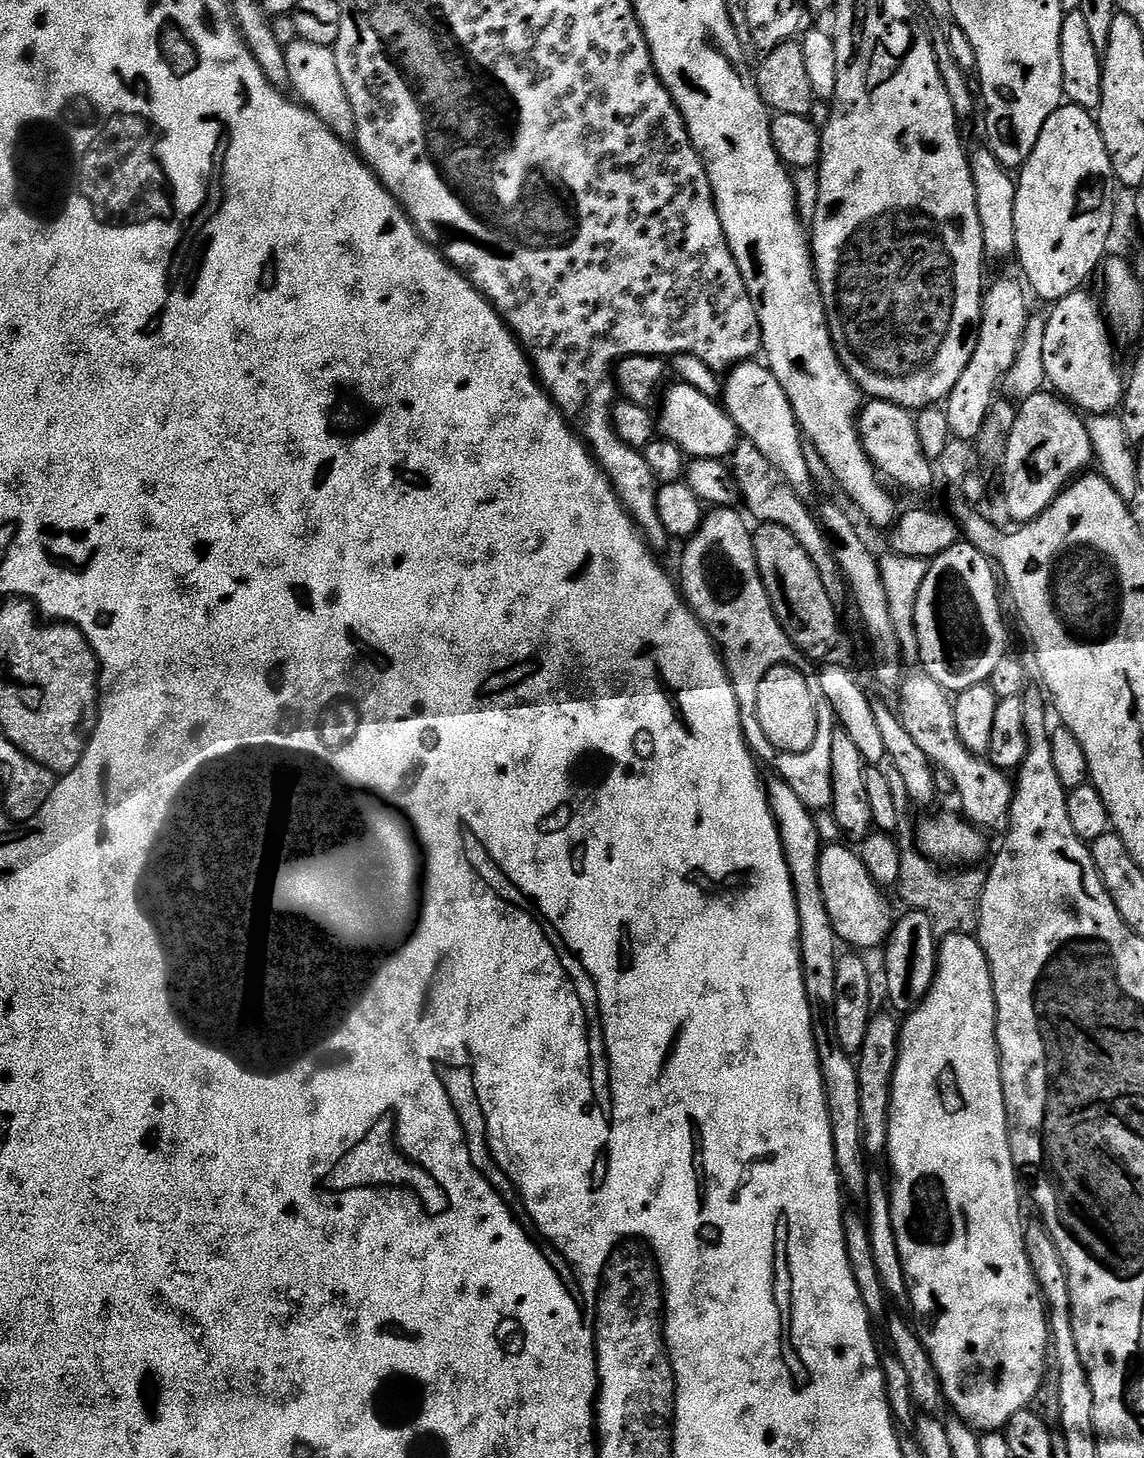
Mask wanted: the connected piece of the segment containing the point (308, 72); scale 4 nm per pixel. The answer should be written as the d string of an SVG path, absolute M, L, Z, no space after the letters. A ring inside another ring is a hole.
M296 39L284 53L286 66L290 69L292 88L297 92L295 95L299 97L304 107L316 113L316 116L322 118L328 128L339 136L355 137L354 110L350 106L350 98L346 98L346 86L342 86L342 74L338 74L335 51L326 46L316 46L314 42Z

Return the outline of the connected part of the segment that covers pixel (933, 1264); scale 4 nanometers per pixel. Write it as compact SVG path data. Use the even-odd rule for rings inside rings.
M950 934L950 935L949 935L949 936L945 936L945 937L943 937L943 939L941 939L941 940L940 940L940 941L939 941L939 944L938 944L938 951L937 951L937 954L936 954L936 977L935 977L935 978L934 978L934 982L933 982L933 983L932 983L932 988L931 988L931 989L930 989L930 990L929 990L929 992L928 992L928 996L927 996L927 998L925 998L925 999L924 999L924 1001L922 1001L922 1003L920 1003L920 1007L919 1007L919 1008L915 1008L915 1010L914 1010L914 1011L912 1011L912 1012L910 1012L910 1013L907 1013L907 1016L906 1016L906 1019L905 1019L905 1020L904 1020L904 1021L903 1021L903 1024L902 1024L902 1027L901 1027L901 1029L900 1029L900 1053L899 1053L899 1054L898 1054L898 1062L897 1062L897 1063L896 1063L896 1069L895 1069L895 1070L894 1070L894 1078L893 1078L893 1079L892 1079L892 1101L891 1101L891 1102L890 1102L890 1122L889 1122L889 1123L888 1123L888 1151L887 1151L887 1153L886 1153L886 1161L887 1161L887 1160L888 1160L888 1164L889 1164L889 1166L890 1166L890 1167L892 1167L892 1172L891 1172L891 1171L890 1171L890 1191L891 1191L891 1193L892 1193L892 1217L893 1217L893 1218L894 1218L894 1238L898 1238L898 1254L902 1254L902 1270L906 1270L906 1282L907 1282L907 1283L908 1283L908 1304L909 1304L909 1305L910 1305L910 1309L911 1309L911 1308L912 1308L912 1312L913 1312L913 1313L912 1313L912 1312L911 1312L911 1315L912 1315L912 1316L913 1316L913 1317L914 1317L914 1327L915 1327L915 1330L916 1330L916 1333L918 1333L918 1334L919 1334L919 1335L920 1335L920 1341L922 1341L922 1343L923 1343L923 1344L924 1344L924 1345L925 1345L925 1346L926 1346L926 1350L927 1350L927 1351L928 1351L928 1353L929 1353L929 1354L930 1354L930 1358L931 1358L931 1359L932 1359L932 1361L933 1361L933 1362L934 1362L934 1366L935 1366L935 1367L936 1367L936 1369L937 1369L937 1370L938 1370L938 1378L939 1378L939 1379L940 1379L940 1381L941 1381L941 1382L942 1382L942 1386L943 1386L943 1387L944 1387L944 1399L945 1399L945 1401L946 1401L946 1404L947 1404L947 1407L948 1407L948 1408L949 1408L949 1409L950 1409L950 1408L951 1408L951 1407L952 1407L952 1409L951 1409L951 1411L952 1411L952 1412L953 1412L953 1413L955 1413L955 1415L957 1415L957 1416L960 1416L960 1417L961 1417L961 1418L962 1418L962 1419L964 1419L964 1421L965 1421L965 1422L966 1422L966 1423L967 1423L967 1424L969 1424L969 1425L971 1425L971 1426L972 1426L972 1428L974 1428L974 1429L976 1429L976 1430L1000 1430L1000 1429L1003 1429L1003 1427L1004 1427L1004 1425L1005 1425L1005 1424L1007 1424L1007 1423L1008 1423L1008 1421L1009 1421L1009 1420L1010 1420L1010 1418L1011 1418L1011 1416L1012 1416L1012 1415L1014 1415L1014 1414L1018 1414L1018 1412L1019 1412L1019 1411L1022 1411L1022 1410L1024 1410L1024 1409L1027 1409L1027 1408L1028 1408L1028 1407L1029 1407L1029 1405L1031 1405L1031 1404L1032 1404L1032 1403L1030 1403L1030 1402L1031 1402L1031 1400L1032 1400L1032 1399L1034 1399L1034 1398L1035 1398L1035 1396L1036 1396L1036 1391L1038 1391L1038 1390L1039 1390L1039 1388L1040 1388L1040 1383L1042 1383L1042 1382L1043 1382L1043 1380L1044 1380L1044 1368L1045 1368L1045 1372L1046 1372L1046 1365L1047 1365L1047 1364L1048 1364L1048 1363L1049 1363L1049 1360L1050 1360L1050 1349L1049 1349L1049 1346L1048 1346L1048 1310L1047 1310L1047 1307L1046 1307L1046 1305L1045 1305L1045 1302L1044 1302L1044 1294L1043 1294L1043 1292L1041 1292L1041 1290L1040 1290L1040 1283L1039 1283L1039 1282L1038 1282L1038 1281L1037 1281L1037 1280L1036 1280L1036 1279L1035 1279L1035 1278L1034 1278L1034 1270L1033 1270L1033 1269L1032 1269L1032 1267L1031 1267L1031 1266L1030 1266L1030 1258L1029 1258L1029 1257L1028 1257L1028 1255L1027 1255L1027 1254L1026 1254L1026 1246L1025 1246L1025 1245L1024 1245L1024 1230L1025 1230L1025 1227L1026 1227L1026 1224L1025 1224L1025 1221L1024 1221L1024 1220L1023 1220L1023 1219L1022 1219L1022 1220L1021 1220L1021 1221L1020 1221L1020 1192L1021 1192L1021 1196L1022 1196L1022 1184L1021 1184L1021 1181L1020 1181L1020 1180L1019 1180L1019 1179L1018 1179L1018 1177L1017 1177L1017 1174L1016 1174L1016 1167L1015 1167L1015 1166L1014 1166L1014 1162L1013 1162L1013 1161L1012 1161L1012 1155L1011 1155L1011 1154L1010 1154L1010 1142L1009 1142L1009 1141L1008 1141L1008 1115L1007 1115L1007 1114L1006 1114L1006 1102L1005 1102L1005 1101L1004 1101L1004 1091L1003 1091L1003 1090L1002 1090L1002 1078L1001 1078L1001 1077L1000 1077L1000 1047L999 1047L999 1046L998 1046L998 1042L997 1042L997 1041L996 1041L996 999L995 999L995 998L994 998L994 990L993 990L993 989L992 989L992 971L991 971L991 970L990 970L990 966L989 966L989 965L988 965L988 959L987 959L987 958L986 958L986 954L985 954L985 953L984 953L984 951L983 951L983 950L982 950L982 946L981 946L981 945L980 945L980 941L979 941L979 939L977 939L977 937L976 937L976 936L975 936L975 935L972 935L972 934Z

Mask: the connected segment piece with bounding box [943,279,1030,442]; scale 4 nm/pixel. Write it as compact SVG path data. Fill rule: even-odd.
M996 280L993 284L991 281L984 293L974 354L966 370L962 370L962 378L954 382L954 390L950 390L943 405L948 425L957 441L960 439L972 442L979 437L980 431L984 429L992 401L997 399L996 387L998 389L1001 387L1005 374L1011 370L1016 361L1030 315L1028 300L1024 297L1025 285L1017 280Z

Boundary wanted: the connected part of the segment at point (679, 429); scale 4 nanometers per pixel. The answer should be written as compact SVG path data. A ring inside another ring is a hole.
M692 384L667 385L658 408L658 432L663 439L680 447L685 457L697 460L731 457L738 443L736 423L717 401L715 404L702 389L695 388Z

